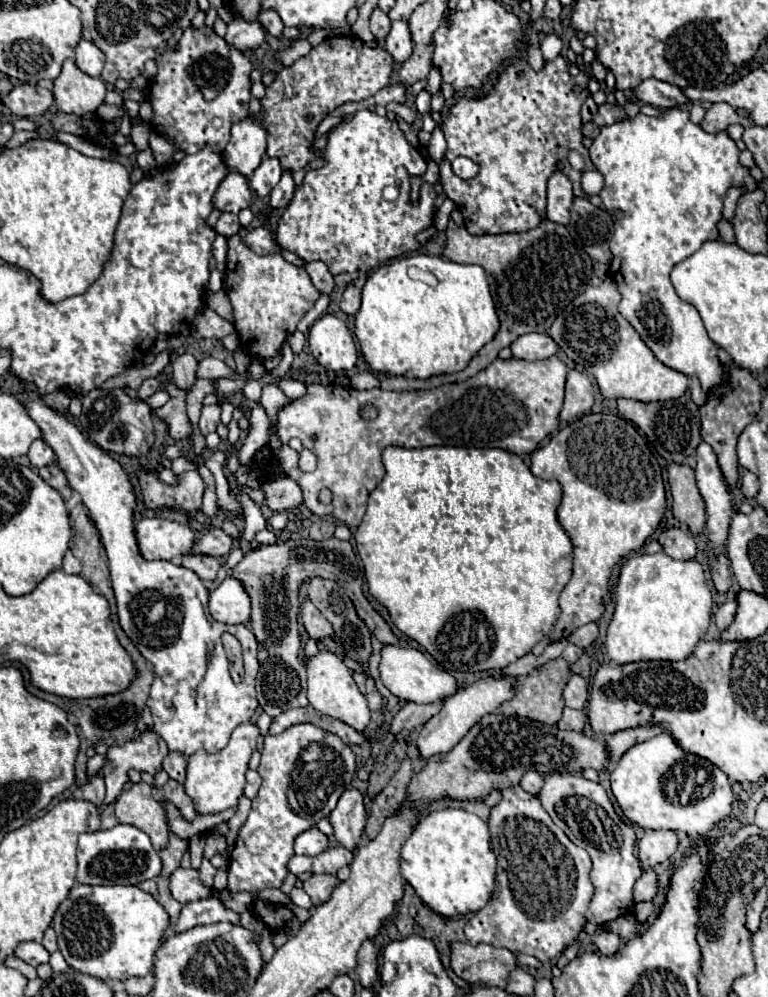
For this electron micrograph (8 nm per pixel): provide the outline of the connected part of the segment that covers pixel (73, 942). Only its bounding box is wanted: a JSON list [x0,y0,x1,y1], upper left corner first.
[53,885,169,981]

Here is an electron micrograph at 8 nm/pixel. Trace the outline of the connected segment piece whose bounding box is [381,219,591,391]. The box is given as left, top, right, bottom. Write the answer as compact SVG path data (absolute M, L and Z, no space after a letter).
M549 219L541 221L537 229L525 233L505 233L505 235L471 235L467 229L449 221L447 227L447 241L443 247L443 257L453 263L477 263L485 269L489 285L495 285L493 299L497 305L501 329L495 339L485 345L469 365L451 375L437 375L423 381L405 379L405 377L383 377L381 387L391 391L407 391L407 389L433 389L445 383L457 383L473 377L481 369L485 369L503 347L509 347L521 333L525 333L529 325L531 331L547 333L553 319L557 317L559 309L563 311L591 281L591 257L575 247L569 231L565 225L553 223Z

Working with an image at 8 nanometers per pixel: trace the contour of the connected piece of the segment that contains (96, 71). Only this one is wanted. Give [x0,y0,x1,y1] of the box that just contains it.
[75,39,105,77]

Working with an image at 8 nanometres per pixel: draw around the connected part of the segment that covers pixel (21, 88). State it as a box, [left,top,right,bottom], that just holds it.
[3,85,53,117]

